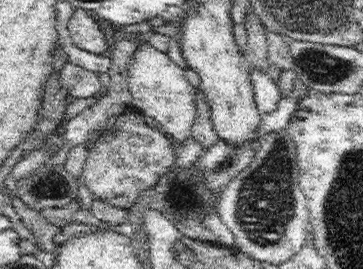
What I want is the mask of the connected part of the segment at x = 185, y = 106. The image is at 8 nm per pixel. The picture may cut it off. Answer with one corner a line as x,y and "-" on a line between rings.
149,42
137,49
129,67
133,109
143,117
157,120
161,124
161,130
169,132
180,143
187,140
198,118
196,105
193,103
196,85
190,74
176,65
167,54
156,50

